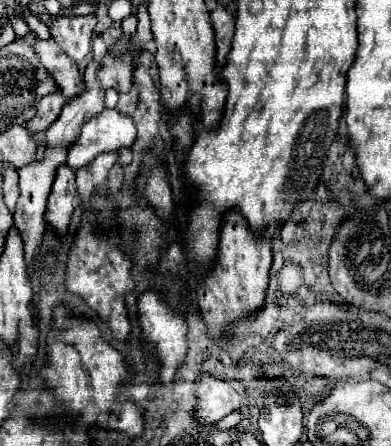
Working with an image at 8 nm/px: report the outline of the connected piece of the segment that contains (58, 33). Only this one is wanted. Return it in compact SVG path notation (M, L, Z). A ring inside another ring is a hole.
M58 16L50 32L74 62L82 62L90 52L92 16Z

